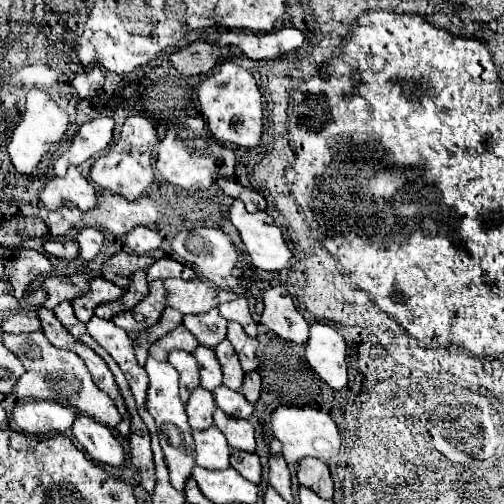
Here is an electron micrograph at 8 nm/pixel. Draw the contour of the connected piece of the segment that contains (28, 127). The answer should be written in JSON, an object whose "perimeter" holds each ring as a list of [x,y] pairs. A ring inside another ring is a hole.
{"perimeter":[[[32,88],[26,96],[26,110],[22,114],[22,122],[14,130],[12,140],[8,144],[8,154],[14,168],[20,174],[30,174],[38,166],[38,162],[54,148],[54,144],[62,140],[66,128],[68,128],[68,114],[58,104],[54,104],[54,100],[46,92]]]}

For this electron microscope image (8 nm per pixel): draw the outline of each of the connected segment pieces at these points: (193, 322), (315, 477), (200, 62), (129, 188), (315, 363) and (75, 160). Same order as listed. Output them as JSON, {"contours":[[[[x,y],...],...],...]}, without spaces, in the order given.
{"contours":[[[[216,308],[208,310],[206,314],[186,314],[182,322],[182,326],[186,326],[196,340],[208,348],[216,348],[216,342],[224,340],[226,324],[226,318],[222,318]]],[[[312,456],[302,458],[298,462],[296,476],[298,476],[300,486],[306,486],[306,488],[314,490],[322,498],[332,498],[332,494],[334,494],[334,482],[332,482],[328,466],[322,460],[312,458]]],[[[192,42],[170,56],[170,64],[184,76],[206,74],[216,63],[216,46],[209,42]]],[[[128,116],[118,140],[92,164],[90,178],[98,186],[102,186],[118,196],[124,196],[126,200],[136,200],[154,180],[150,156],[152,156],[152,148],[156,142],[158,142],[156,128],[144,116]]],[[[310,324],[310,336],[304,348],[308,366],[334,390],[348,386],[346,342],[326,324]]],[[[96,118],[82,124],[82,128],[72,140],[72,146],[54,162],[54,174],[64,176],[66,166],[70,164],[80,166],[82,162],[102,154],[112,142],[112,130],[114,130],[114,118]]]]}

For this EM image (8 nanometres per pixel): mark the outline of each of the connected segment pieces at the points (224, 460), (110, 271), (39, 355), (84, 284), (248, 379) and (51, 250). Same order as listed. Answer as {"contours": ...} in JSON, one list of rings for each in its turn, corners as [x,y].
{"contours":[[[[214,426],[208,430],[194,430],[194,452],[196,452],[196,464],[208,470],[224,470],[230,466],[230,454],[232,448],[228,446],[224,434],[216,430]]],[[[118,252],[102,264],[102,276],[114,282],[118,288],[126,288],[136,270],[146,270],[154,264],[152,256],[136,256],[128,252]]],[[[30,332],[30,334],[4,334],[2,344],[20,358],[26,374],[18,378],[18,382],[12,388],[12,394],[20,400],[54,400],[62,406],[70,406],[76,412],[82,412],[86,416],[92,416],[94,420],[114,428],[120,422],[120,414],[108,394],[104,394],[88,374],[88,368],[84,366],[82,358],[76,356],[70,350],[60,350],[44,338],[42,332]]],[[[80,274],[74,276],[46,276],[42,280],[42,288],[48,292],[48,298],[44,302],[46,308],[54,310],[60,302],[76,298],[76,294],[84,294],[88,290],[88,280]]],[[[254,370],[254,372],[248,372],[244,374],[244,384],[242,384],[242,394],[248,398],[248,402],[256,402],[260,398],[260,374]]],[[[66,240],[66,242],[44,242],[44,250],[52,256],[58,256],[58,258],[76,258],[78,256],[78,244],[74,240]]]]}

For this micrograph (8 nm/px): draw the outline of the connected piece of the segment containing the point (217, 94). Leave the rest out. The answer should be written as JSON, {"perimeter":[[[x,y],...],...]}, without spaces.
{"perimeter":[[[222,62],[220,68],[208,76],[198,88],[200,114],[206,116],[212,136],[236,152],[236,148],[254,148],[262,138],[262,92],[250,72],[234,62]]]}

